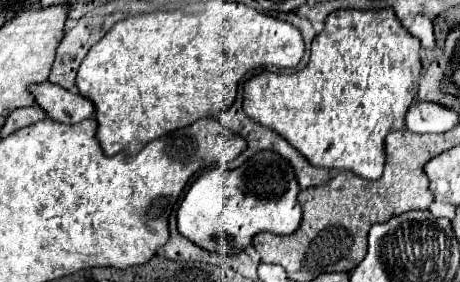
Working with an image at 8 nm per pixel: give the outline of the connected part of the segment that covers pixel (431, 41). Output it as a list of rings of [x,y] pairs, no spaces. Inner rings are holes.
[[[415,17],[413,25],[409,27],[411,35],[417,35],[423,49],[435,47],[435,35],[433,35],[433,23],[427,17]]]

